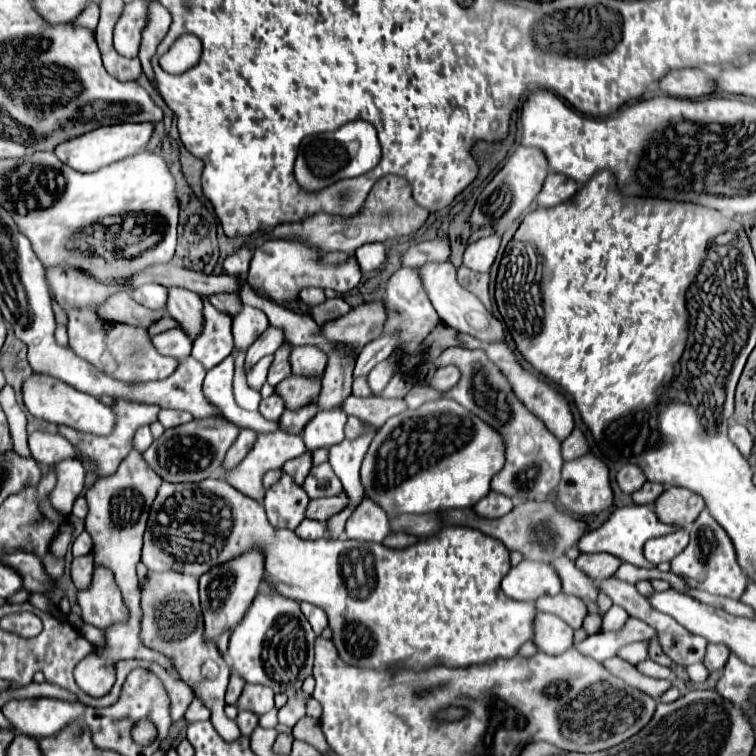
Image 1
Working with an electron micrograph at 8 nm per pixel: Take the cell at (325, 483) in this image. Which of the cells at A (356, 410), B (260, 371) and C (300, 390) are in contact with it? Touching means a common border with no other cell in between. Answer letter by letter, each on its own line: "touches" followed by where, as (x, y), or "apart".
A: apart
B: apart
C: apart

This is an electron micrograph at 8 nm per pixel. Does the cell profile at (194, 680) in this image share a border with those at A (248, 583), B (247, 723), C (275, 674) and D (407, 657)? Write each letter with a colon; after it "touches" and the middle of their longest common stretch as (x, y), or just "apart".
A: touches (202, 615)
B: touches (238, 727)
C: touches (228, 661)
D: touches (174, 570)

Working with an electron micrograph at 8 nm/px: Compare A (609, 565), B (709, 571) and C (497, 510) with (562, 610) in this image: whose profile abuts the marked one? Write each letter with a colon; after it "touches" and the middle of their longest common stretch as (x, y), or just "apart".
A: apart
B: apart
C: apart

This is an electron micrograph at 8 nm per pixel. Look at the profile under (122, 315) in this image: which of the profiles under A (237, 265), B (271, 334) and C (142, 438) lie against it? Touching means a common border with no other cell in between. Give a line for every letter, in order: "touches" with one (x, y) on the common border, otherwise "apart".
A: apart
B: apart
C: apart

